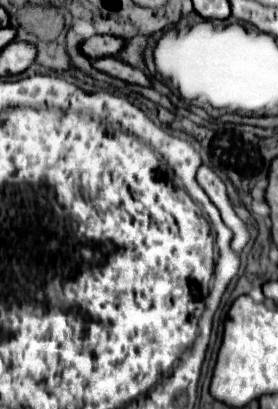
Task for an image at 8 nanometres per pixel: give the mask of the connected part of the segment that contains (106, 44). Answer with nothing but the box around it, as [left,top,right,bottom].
[82,36,126,60]

